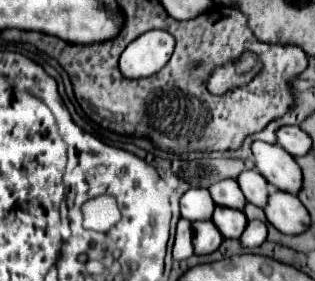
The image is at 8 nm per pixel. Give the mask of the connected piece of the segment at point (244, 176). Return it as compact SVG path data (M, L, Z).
M254 169L252 171L242 171L236 177L236 181L238 181L244 197L250 203L254 203L258 207L264 207L264 199L268 197L270 185L268 185L268 181L264 181L264 177L260 177L260 173L256 173Z

